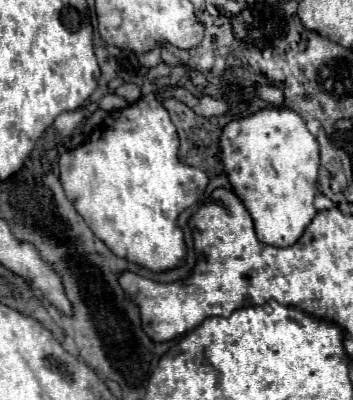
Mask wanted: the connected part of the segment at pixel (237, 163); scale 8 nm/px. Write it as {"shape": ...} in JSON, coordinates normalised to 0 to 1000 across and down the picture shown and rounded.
{"shape":[[[748,270],[725,285],[669,295],[635,320],[623,340],[623,385],[663,480],[680,490],[680,500],[691,500],[691,515],[720,550],[720,570],[737,590],[737,605],[759,615],[827,615],[895,540],[901,525],[890,515],[890,495],[907,485],[907,365],[895,340],[873,330],[856,290],[822,270]]]}

